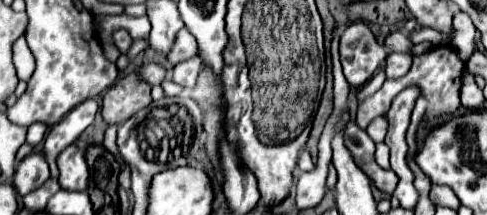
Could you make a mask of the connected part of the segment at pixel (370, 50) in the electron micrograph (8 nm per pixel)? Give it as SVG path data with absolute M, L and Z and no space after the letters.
M352 22L342 32L340 38L340 60L344 76L350 86L360 86L368 82L376 68L386 60L386 50L382 44L376 44L374 34L366 22Z

